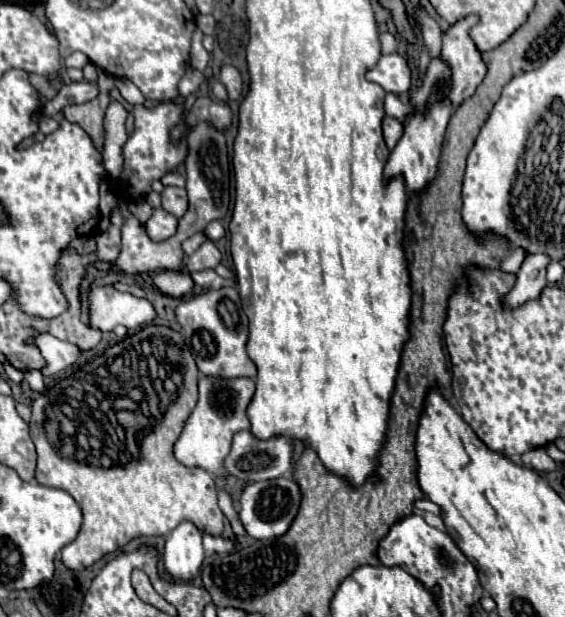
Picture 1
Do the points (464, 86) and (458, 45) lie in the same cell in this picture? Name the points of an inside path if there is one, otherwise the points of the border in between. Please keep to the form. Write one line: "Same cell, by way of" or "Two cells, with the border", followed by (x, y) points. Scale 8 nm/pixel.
Same cell, by way of (464, 65)

